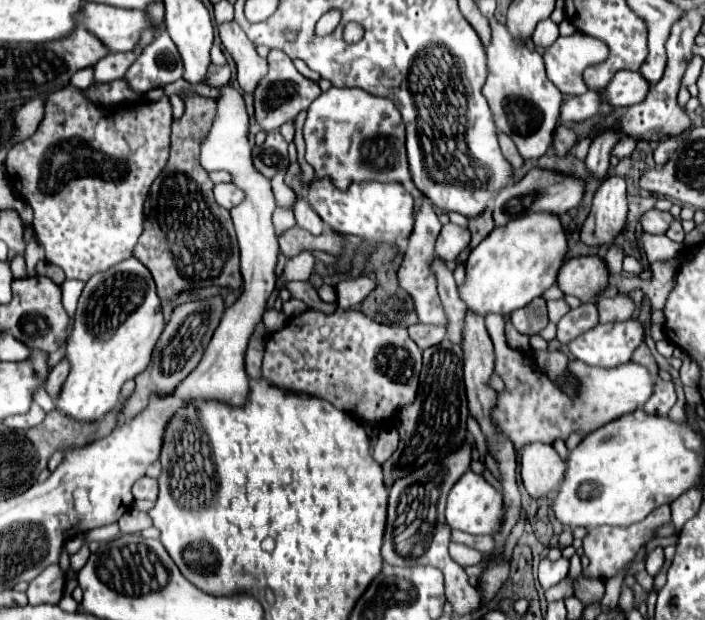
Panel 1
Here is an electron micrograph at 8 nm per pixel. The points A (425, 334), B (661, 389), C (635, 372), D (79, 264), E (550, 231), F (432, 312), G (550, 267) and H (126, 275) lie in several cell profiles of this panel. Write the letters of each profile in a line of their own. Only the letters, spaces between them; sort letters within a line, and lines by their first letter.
A
B
C
D
E G
F
H

